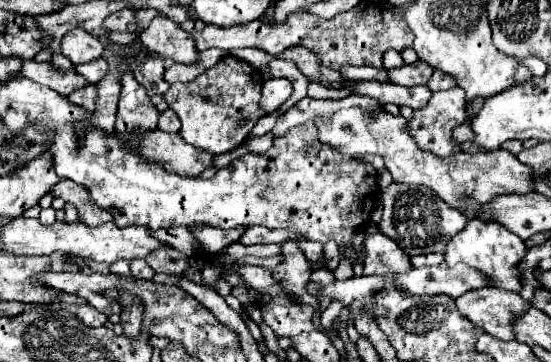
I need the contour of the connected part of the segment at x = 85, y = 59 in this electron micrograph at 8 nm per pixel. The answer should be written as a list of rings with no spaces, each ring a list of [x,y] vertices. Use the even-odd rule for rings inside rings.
[[[71,29],[67,35],[61,39],[61,53],[73,63],[89,63],[93,59],[99,59],[103,55],[105,47],[99,39],[89,35],[85,29]]]

